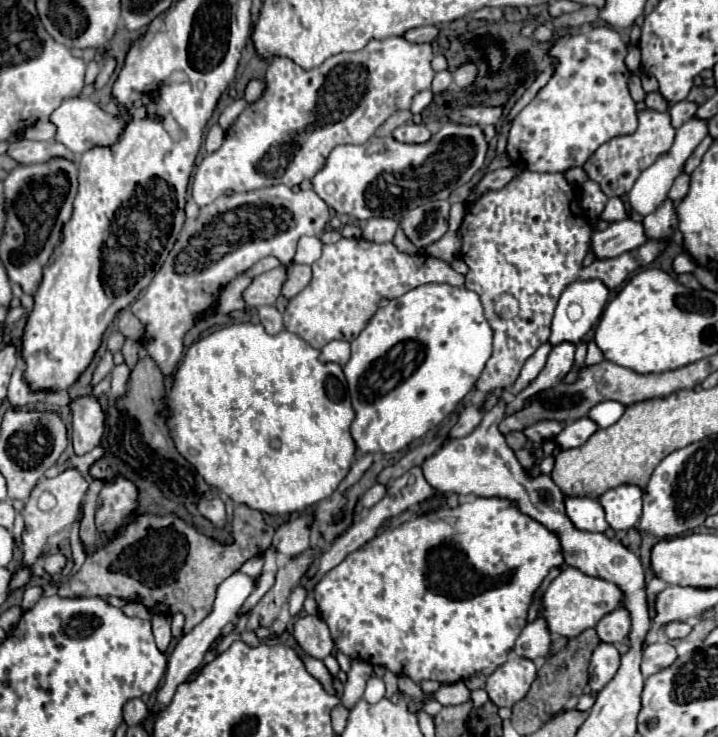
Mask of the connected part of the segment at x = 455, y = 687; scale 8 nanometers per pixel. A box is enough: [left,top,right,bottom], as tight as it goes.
[432,682,470,706]

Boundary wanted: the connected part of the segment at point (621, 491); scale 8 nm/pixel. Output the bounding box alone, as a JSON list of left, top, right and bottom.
[600,486,642,530]

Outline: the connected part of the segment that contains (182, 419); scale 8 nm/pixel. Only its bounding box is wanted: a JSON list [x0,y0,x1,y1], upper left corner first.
[168,322,354,514]

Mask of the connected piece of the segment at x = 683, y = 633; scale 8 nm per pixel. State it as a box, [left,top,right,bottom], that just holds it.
[664,622,692,638]

